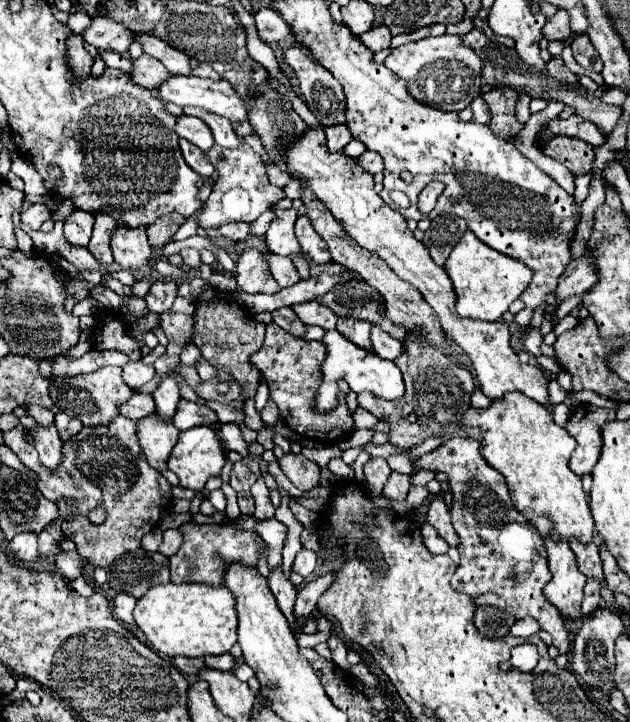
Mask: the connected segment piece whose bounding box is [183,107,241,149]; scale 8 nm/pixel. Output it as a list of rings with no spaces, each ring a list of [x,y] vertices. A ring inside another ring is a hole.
[[[185,107],[183,111],[185,111],[185,115],[195,115],[195,117],[203,119],[209,125],[217,145],[221,145],[225,149],[235,149],[241,145],[241,139],[235,135],[229,119],[223,119],[219,115],[211,115],[209,111],[199,111],[199,107]]]

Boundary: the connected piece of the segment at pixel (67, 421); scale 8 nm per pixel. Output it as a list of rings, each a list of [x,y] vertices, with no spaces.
[[[63,411],[55,415],[55,427],[57,427],[57,431],[59,431],[59,435],[61,435],[63,441],[71,439],[73,435],[77,435],[77,433],[83,429],[83,425],[79,423],[79,419],[69,417],[69,415],[63,413]]]

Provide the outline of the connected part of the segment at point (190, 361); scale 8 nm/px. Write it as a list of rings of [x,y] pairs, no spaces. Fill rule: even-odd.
[[[189,343],[185,349],[183,349],[183,355],[181,355],[181,363],[183,365],[197,365],[197,359],[201,357],[201,353],[199,353],[199,349],[193,345],[193,343]]]

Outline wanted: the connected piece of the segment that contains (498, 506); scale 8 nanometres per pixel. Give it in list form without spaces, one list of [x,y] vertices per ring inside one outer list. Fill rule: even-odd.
[[[455,437],[445,441],[441,447],[437,447],[435,451],[419,457],[413,465],[413,473],[423,471],[423,469],[431,469],[431,471],[443,471],[449,475],[449,487],[451,487],[451,521],[453,527],[459,535],[459,555],[461,555],[461,563],[457,567],[457,571],[451,577],[451,587],[459,593],[467,593],[475,605],[483,607],[495,607],[501,609],[509,615],[515,615],[515,619],[521,617],[533,617],[537,619],[537,623],[541,625],[541,629],[545,629],[551,637],[553,637],[553,645],[559,649],[559,653],[569,655],[569,635],[567,629],[563,625],[561,615],[557,613],[557,609],[547,603],[547,599],[543,599],[543,585],[551,579],[549,567],[547,567],[547,553],[545,553],[545,545],[543,539],[539,537],[539,533],[523,519],[523,515],[519,515],[519,511],[515,511],[515,507],[511,507],[509,501],[509,489],[507,483],[503,479],[503,475],[499,471],[495,471],[491,465],[487,465],[487,461],[481,455],[481,443],[477,439],[469,439],[469,437]]]

